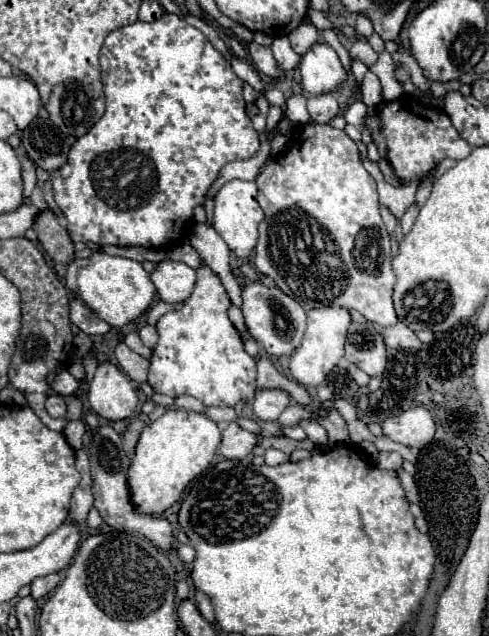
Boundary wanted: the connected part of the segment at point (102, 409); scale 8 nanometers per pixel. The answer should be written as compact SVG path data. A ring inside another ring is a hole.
M101 363L89 385L91 409L109 421L123 421L135 413L137 403L131 379L113 363Z

